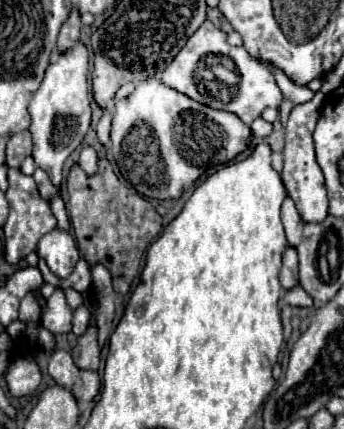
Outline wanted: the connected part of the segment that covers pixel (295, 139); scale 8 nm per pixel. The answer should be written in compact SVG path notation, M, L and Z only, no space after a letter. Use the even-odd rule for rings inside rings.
M318 92L310 102L300 104L292 110L288 124L284 128L284 172L282 172L282 182L288 192L288 196L294 200L300 218L304 222L320 222L328 216L328 196L326 196L326 186L324 186L324 174L316 162L314 156L314 142L312 142L312 132L314 126L320 118L324 96Z

